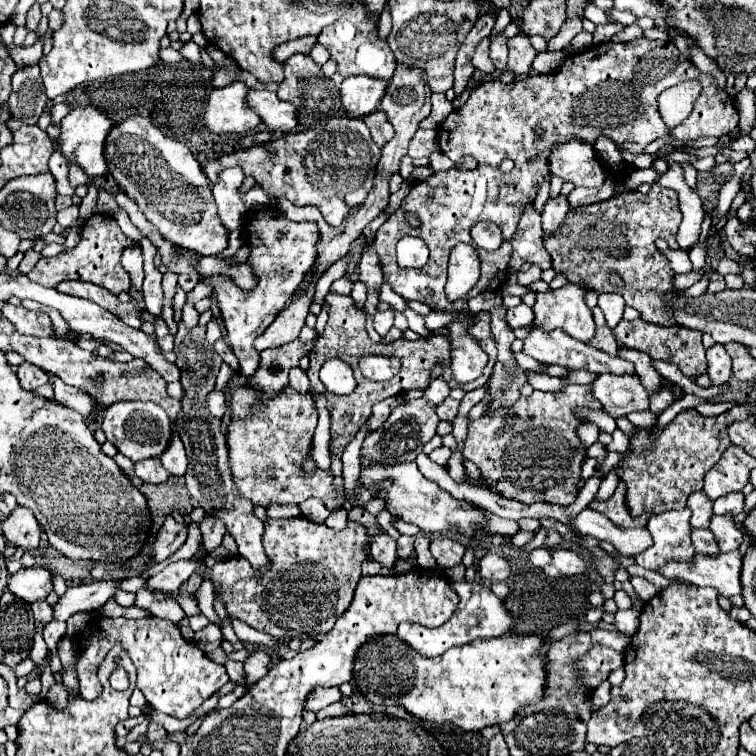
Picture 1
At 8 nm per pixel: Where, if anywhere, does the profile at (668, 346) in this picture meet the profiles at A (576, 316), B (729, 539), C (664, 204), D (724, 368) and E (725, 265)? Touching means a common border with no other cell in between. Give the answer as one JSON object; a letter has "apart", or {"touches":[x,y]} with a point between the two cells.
{"A":"apart","B":"apart","C":{"touches":[655,323]},"D":{"touches":[706,362]},"E":"apart"}

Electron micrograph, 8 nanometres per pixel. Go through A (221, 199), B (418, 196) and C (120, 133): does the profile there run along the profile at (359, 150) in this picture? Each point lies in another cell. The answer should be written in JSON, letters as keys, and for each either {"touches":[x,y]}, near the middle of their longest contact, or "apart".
{"A":{"touches":[229,167]},"B":"apart","C":{"touches":[206,175]}}

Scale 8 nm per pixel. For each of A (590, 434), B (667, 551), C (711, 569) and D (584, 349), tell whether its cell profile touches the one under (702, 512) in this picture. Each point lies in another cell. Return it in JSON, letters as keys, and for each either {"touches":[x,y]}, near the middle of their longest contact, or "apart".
{"A":"apart","B":{"touches":[689,517]},"C":"apart","D":"apart"}

